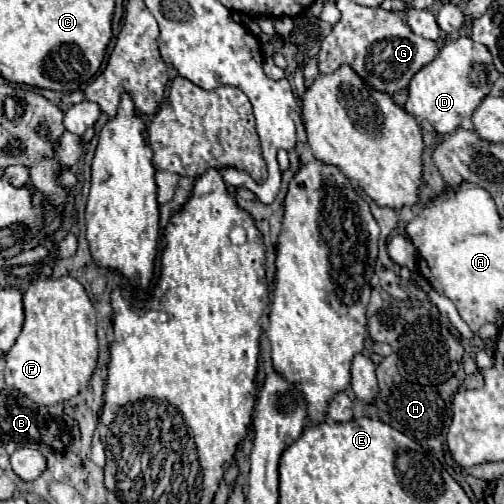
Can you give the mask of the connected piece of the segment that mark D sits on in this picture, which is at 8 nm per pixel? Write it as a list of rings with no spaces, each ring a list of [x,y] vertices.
[[[468,36],[446,40],[438,58],[418,70],[410,80],[404,110],[418,120],[428,120],[438,134],[452,134],[464,118],[472,116],[496,80],[498,72],[494,70],[492,56],[484,44],[478,44]]]

